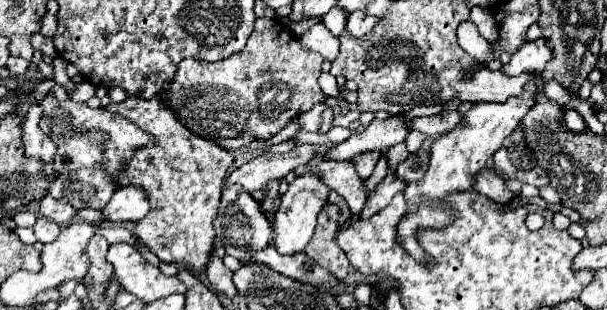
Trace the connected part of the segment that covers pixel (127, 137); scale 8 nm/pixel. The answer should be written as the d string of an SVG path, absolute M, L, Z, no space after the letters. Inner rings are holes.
M45 96L41 100L43 118L41 118L41 130L51 136L57 144L57 156L55 156L55 172L65 170L79 170L79 168L91 168L91 166L105 166L107 172L113 176L123 170L127 158L139 148L147 146L147 142L153 142L153 138L139 130L133 122L127 122L127 118L119 118L119 114L111 114L103 106L93 110L83 102L57 102L51 96Z

